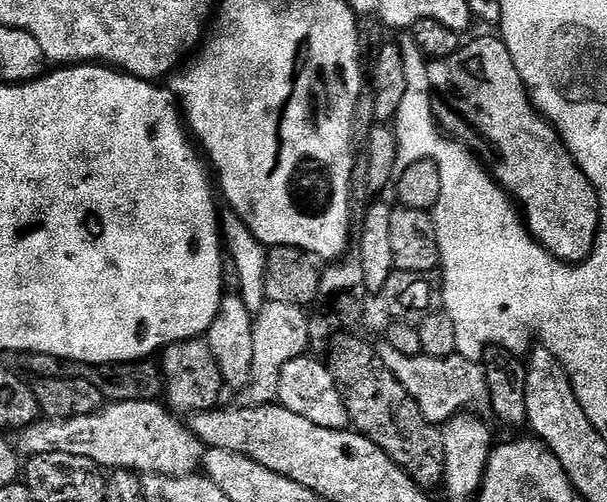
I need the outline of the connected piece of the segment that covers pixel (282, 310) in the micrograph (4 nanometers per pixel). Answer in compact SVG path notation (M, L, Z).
M265 301L261 310L255 311L254 324L254 368L250 384L239 391L238 402L241 406L270 406L278 399L278 380L282 368L290 360L305 357L308 345L309 315L305 307L294 304L278 304Z

